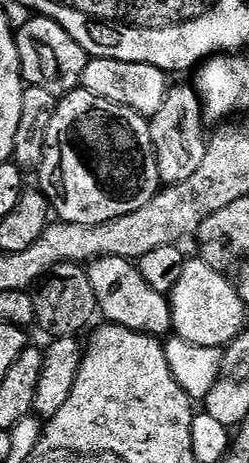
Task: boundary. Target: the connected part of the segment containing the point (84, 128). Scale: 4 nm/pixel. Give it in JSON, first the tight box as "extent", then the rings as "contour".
{"extent":[37,89,161,225],"contour":[[[82,89],[69,92],[68,95],[62,96],[56,102],[53,121],[49,121],[49,129],[47,130],[43,166],[39,168],[37,178],[43,182],[41,190],[48,203],[51,204],[52,212],[64,223],[72,223],[73,225],[105,225],[105,221],[113,221],[117,217],[125,217],[129,213],[137,213],[137,209],[141,209],[141,205],[149,205],[149,201],[153,201],[155,194],[161,190],[159,174],[157,173],[157,157],[155,156],[153,141],[151,140],[151,125],[148,116],[138,115],[136,111],[129,109],[125,105],[117,105],[113,101],[105,101],[105,97],[97,97],[93,93]]]}

